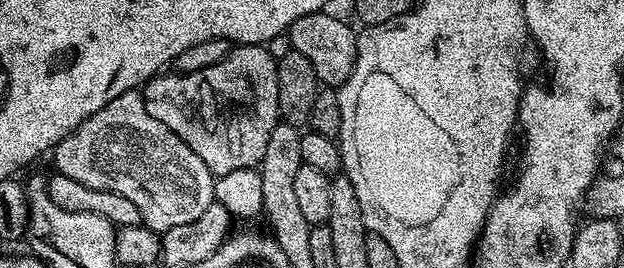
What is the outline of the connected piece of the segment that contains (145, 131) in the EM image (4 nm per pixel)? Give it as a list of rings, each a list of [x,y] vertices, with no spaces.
[[[138,89],[116,95],[112,103],[100,107],[96,115],[84,119],[52,150],[54,169],[92,187],[96,191],[112,191],[136,203],[142,224],[160,235],[172,227],[190,225],[210,205],[215,204],[215,174],[208,171],[204,159],[177,137],[160,119],[148,115]]]

